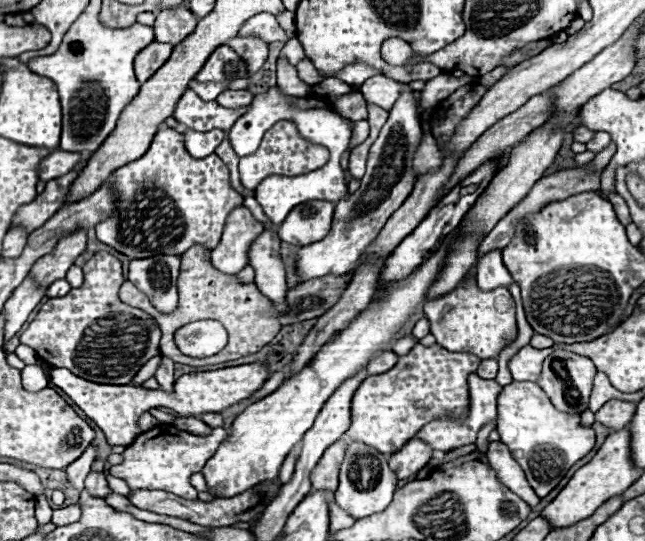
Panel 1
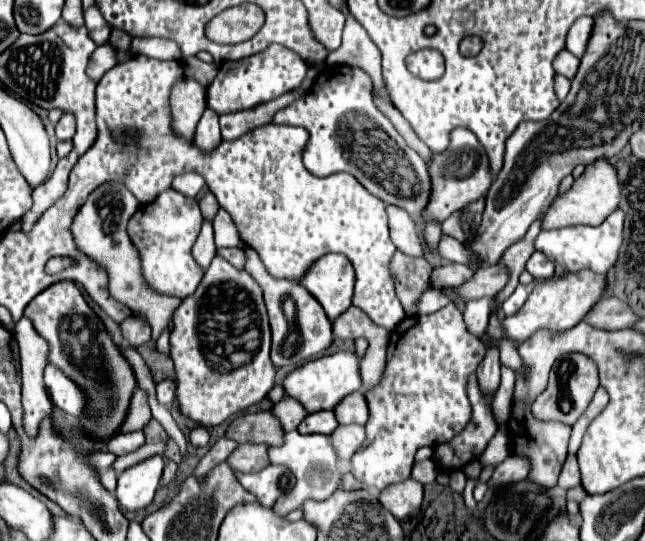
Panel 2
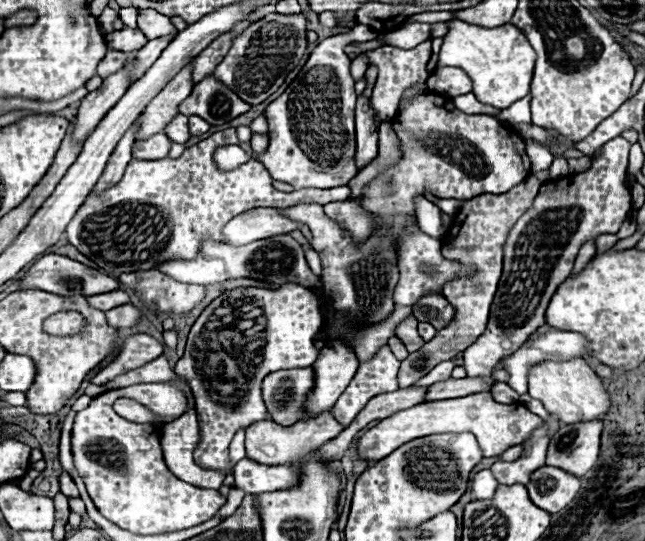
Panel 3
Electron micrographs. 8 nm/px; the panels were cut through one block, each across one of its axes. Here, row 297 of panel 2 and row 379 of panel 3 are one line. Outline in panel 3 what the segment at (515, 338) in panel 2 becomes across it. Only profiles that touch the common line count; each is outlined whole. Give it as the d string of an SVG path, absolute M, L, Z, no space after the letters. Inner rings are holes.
M582 358L570 362L542 362L542 366L534 366L528 378L528 392L532 398L542 400L550 414L558 414L560 422L566 426L602 420L610 408L610 394L604 382L586 362L582 362Z

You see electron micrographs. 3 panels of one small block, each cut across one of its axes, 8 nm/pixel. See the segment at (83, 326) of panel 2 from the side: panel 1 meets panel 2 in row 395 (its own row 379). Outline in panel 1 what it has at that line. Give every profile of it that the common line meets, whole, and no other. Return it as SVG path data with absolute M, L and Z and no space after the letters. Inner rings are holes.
M96 252L86 264L84 264L84 284L80 288L74 288L70 294L62 298L50 298L36 318L28 324L28 328L20 336L20 344L30 346L36 350L38 358L48 362L56 368L68 368L72 374L98 382L98 384L130 384L136 372L158 354L158 340L160 340L160 328L156 326L154 318L146 314L144 310L132 308L118 298L118 288L124 282L120 260L114 258L108 252Z

